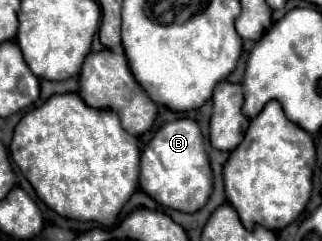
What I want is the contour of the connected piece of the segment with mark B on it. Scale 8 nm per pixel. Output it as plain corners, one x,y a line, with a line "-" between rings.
193,119
165,123
147,143
141,155
139,187
159,205
183,213
195,213
207,203
213,191
213,173
205,153
205,139

